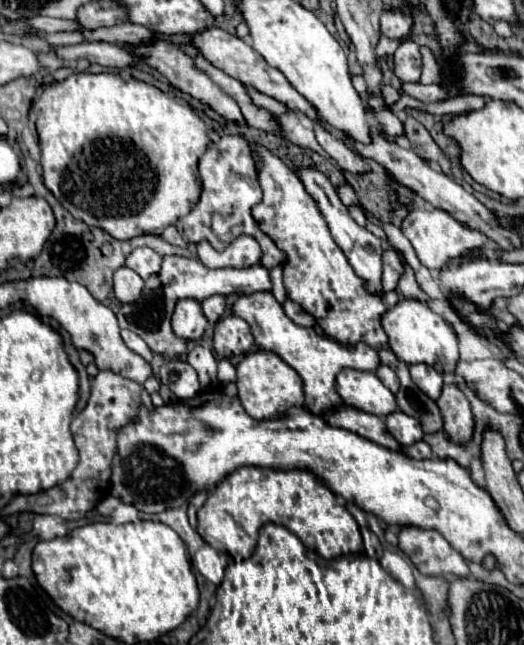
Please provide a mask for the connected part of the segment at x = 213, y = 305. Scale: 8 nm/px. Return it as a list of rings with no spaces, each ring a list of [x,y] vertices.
[[[212,296],[212,298],[206,298],[202,302],[202,312],[204,312],[204,316],[208,318],[210,324],[216,324],[222,318],[224,310],[226,310],[224,296]]]

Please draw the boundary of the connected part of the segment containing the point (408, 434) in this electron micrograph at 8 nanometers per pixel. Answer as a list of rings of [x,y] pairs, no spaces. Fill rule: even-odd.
[[[404,412],[388,414],[386,416],[386,428],[398,440],[398,444],[404,444],[404,446],[418,442],[424,436],[424,432],[420,430],[420,422],[416,422],[416,418],[412,418]]]

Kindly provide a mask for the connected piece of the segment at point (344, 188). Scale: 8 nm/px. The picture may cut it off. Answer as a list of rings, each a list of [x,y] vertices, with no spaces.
[[[345,183],[345,184],[341,185],[337,189],[337,194],[338,194],[341,202],[345,206],[350,206],[350,205],[359,205],[360,206],[356,193],[354,192],[354,189],[352,188],[352,186],[350,186],[350,184]]]

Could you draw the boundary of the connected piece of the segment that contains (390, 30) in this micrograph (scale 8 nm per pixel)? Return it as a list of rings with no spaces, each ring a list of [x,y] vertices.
[[[384,10],[380,16],[380,32],[386,38],[402,40],[410,34],[410,28],[412,28],[412,24],[406,20],[406,16],[402,12]]]

